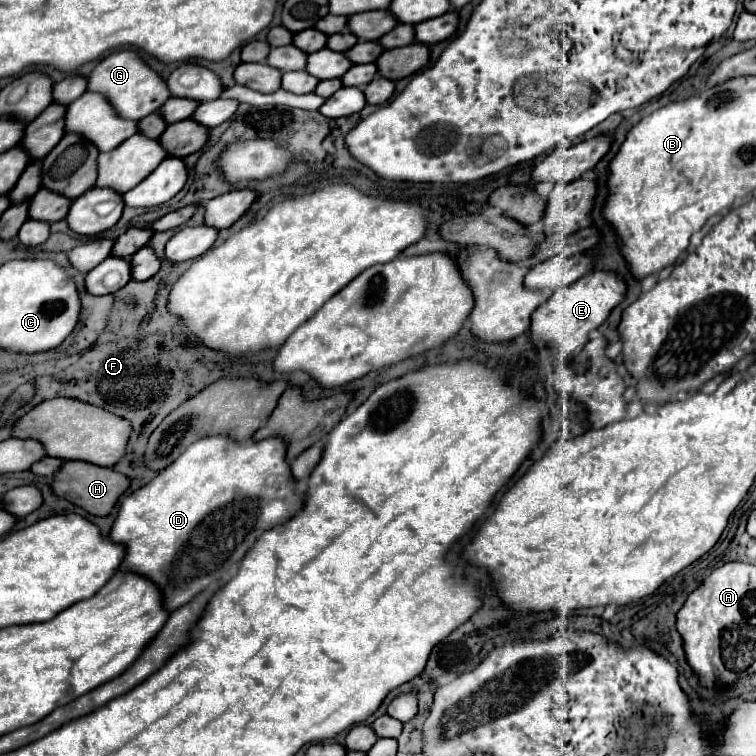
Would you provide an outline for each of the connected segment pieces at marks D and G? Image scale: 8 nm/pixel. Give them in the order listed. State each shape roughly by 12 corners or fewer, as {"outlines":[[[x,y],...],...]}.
{"outlines":[[[209,436],[121,500],[165,610],[301,504],[279,438]],[[133,50],[103,58],[87,92],[135,122],[171,96]]]}

